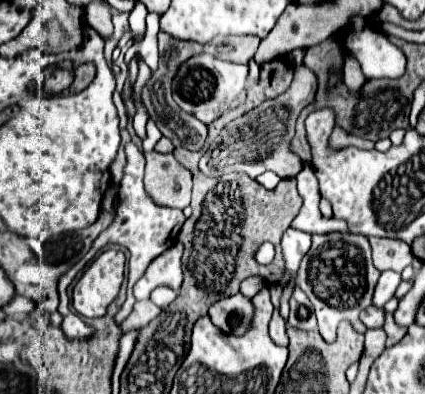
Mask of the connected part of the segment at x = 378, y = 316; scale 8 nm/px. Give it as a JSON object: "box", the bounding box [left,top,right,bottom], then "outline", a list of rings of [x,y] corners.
{"box":[360,307,384,329],"outline":[[[368,307],[368,309],[364,309],[364,313],[360,313],[360,321],[362,321],[368,329],[382,327],[382,323],[384,323],[384,309]]]}

